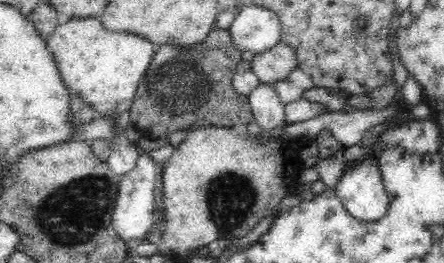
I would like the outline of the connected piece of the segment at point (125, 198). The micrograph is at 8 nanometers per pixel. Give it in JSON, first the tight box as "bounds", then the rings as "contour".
{"bounds":[111,155,156,241],"contour":[[[139,155],[135,167],[119,177],[118,194],[115,206],[111,210],[111,225],[117,235],[127,240],[146,241],[147,236],[156,225],[154,220],[154,184],[156,184],[156,169],[152,157]]]}

